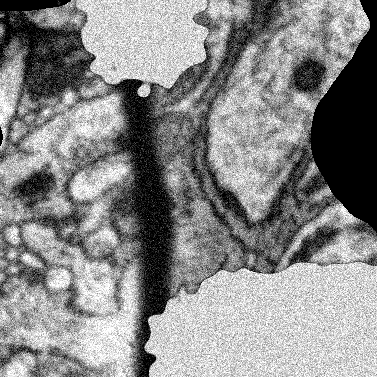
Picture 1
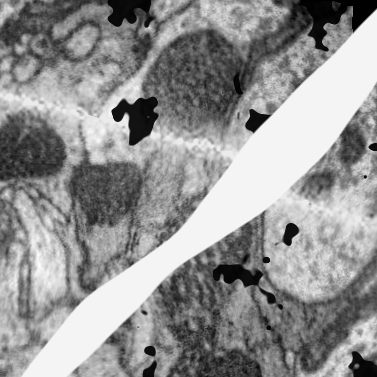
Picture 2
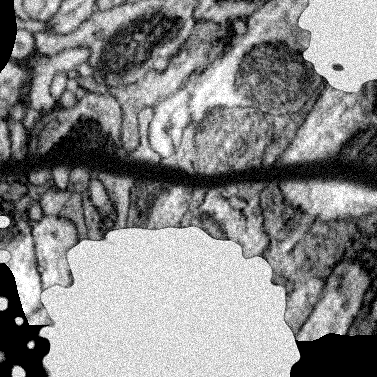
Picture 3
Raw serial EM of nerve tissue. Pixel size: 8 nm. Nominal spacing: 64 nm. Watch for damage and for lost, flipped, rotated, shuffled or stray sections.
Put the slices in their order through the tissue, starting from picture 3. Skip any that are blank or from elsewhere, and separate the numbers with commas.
3, 2, 1

